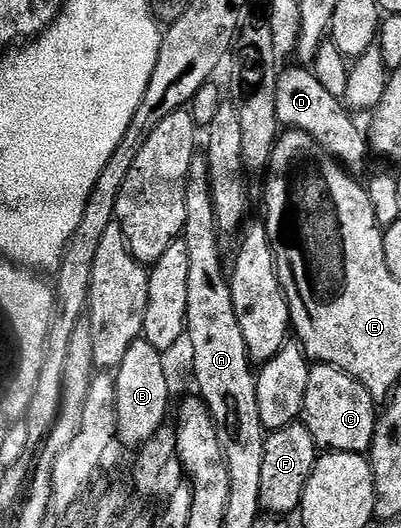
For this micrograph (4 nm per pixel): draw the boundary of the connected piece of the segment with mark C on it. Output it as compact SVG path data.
M326 363L310 366L303 412L305 428L326 452L342 451L356 455L368 452L375 437L375 425L379 414L375 396L355 377L343 369Z

